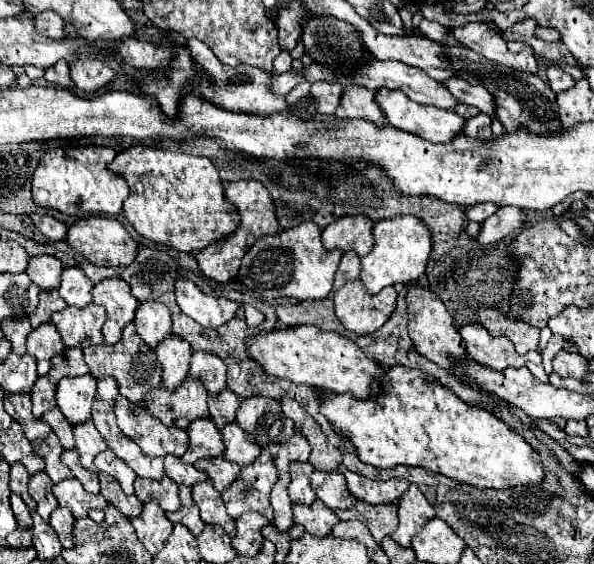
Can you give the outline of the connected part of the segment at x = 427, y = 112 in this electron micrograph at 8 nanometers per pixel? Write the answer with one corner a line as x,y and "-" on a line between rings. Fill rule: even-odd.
381,88
375,94
375,100
381,106
381,110
385,112
391,126
405,130
405,132
411,132
411,134
425,138
429,142
451,142
453,138
457,138
463,132
463,126
465,126
465,118
459,116
455,110
439,110
433,106
417,104
417,102
409,100
403,92
393,92
393,90

